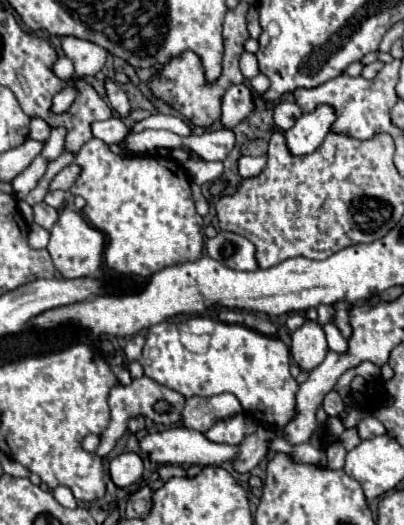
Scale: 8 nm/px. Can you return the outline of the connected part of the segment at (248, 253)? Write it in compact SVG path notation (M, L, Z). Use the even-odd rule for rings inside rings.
M218 232L214 238L206 240L206 252L214 260L222 262L232 270L256 270L256 248L244 236L234 232Z

